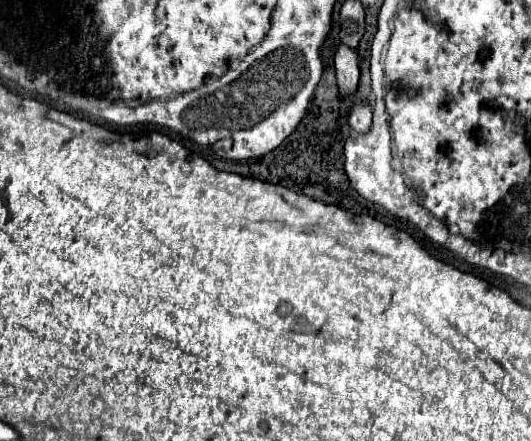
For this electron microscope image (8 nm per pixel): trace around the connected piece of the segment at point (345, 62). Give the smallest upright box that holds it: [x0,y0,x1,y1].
[335,44,359,96]

